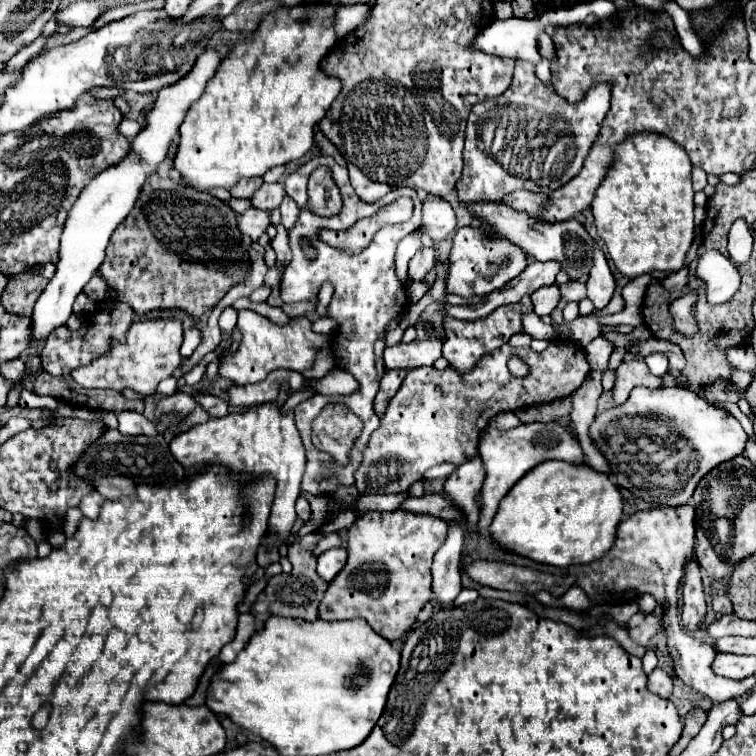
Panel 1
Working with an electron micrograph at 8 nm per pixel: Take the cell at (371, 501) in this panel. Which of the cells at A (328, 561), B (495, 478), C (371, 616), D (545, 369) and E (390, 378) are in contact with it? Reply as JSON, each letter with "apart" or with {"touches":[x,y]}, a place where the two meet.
{"A":"apart","B":"apart","C":{"touches":[379,511]},"D":{"touches":[385,494]},"E":"apart"}

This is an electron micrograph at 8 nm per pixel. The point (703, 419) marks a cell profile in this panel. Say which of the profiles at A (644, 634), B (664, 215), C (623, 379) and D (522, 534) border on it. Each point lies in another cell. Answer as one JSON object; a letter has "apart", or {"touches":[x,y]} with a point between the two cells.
{"A":"apart","B":"apart","C":{"touches":[635,387]},"D":{"touches":[614,482]}}

